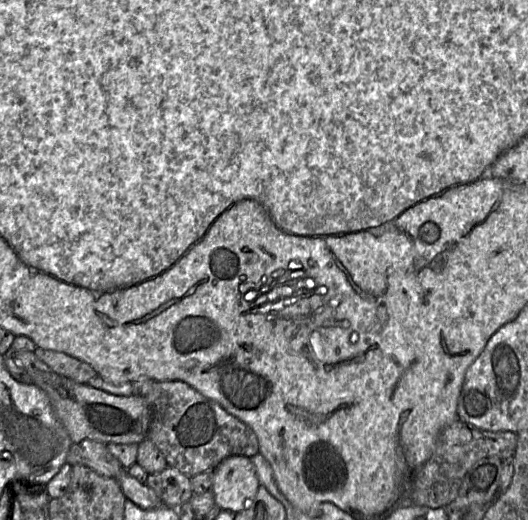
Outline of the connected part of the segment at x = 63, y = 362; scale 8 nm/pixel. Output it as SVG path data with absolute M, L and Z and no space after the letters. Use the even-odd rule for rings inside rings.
M36 348L34 354L47 364L52 371L75 382L86 384L98 373L87 363L63 352Z

